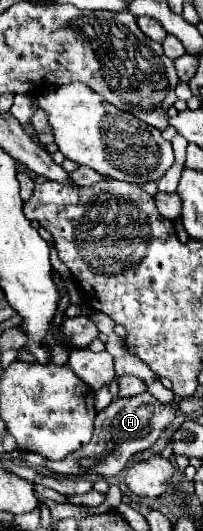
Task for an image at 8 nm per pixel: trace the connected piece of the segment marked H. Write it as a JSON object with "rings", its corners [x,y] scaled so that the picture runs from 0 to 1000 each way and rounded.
{"rings":[[[700,738],[640,750],[571,750],[552,761],[502,772],[463,791],[463,825],[394,847],[355,851],[296,870],[236,870],[227,878],[315,896],[394,896],[394,893],[493,893],[493,896],[571,896],[611,885],[640,863],[680,851],[709,851],[759,840],[798,810],[857,791],[857,765],[778,757],[739,738]]]}

